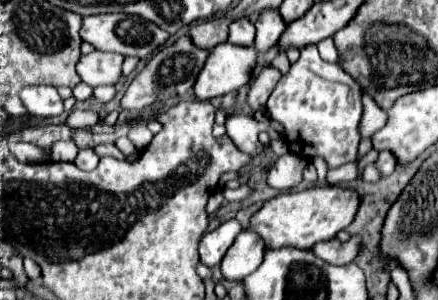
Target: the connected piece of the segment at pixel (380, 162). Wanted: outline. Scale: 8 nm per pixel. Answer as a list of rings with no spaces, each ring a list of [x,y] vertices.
[[[380,152],[374,164],[376,164],[376,168],[378,168],[378,172],[380,172],[382,178],[390,176],[394,172],[394,168],[396,168],[396,160],[392,160],[390,152]]]

